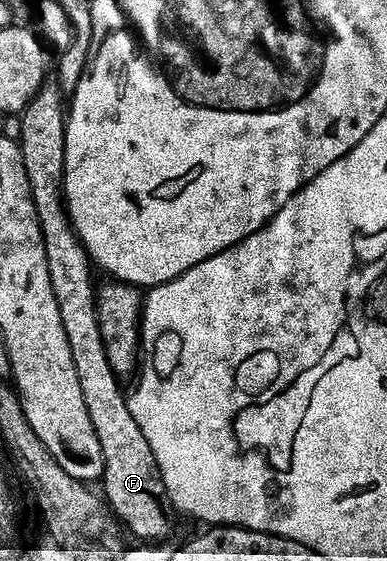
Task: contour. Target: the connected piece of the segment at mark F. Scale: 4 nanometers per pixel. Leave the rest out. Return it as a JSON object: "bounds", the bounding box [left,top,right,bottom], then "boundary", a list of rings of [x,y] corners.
{"bounds":[16,82,171,542],"boundary":[[[43,82],[38,92],[23,106],[17,117],[16,133],[20,158],[28,178],[30,196],[34,199],[38,228],[42,231],[52,294],[56,294],[56,306],[60,306],[60,322],[64,322],[68,350],[72,350],[72,362],[76,362],[80,394],[84,394],[84,406],[88,406],[88,418],[92,418],[92,430],[96,430],[96,442],[100,442],[100,454],[104,458],[100,485],[105,503],[113,519],[117,523],[119,520],[135,536],[135,541],[162,542],[170,532],[171,516],[164,503],[166,491],[162,485],[162,475],[156,466],[152,446],[148,446],[140,426],[136,426],[124,394],[118,390],[119,377],[110,368],[106,357],[106,347],[98,330],[96,288],[90,285],[92,265],[78,237],[74,235],[62,198],[62,146],[66,124],[64,102],[60,98],[57,83]]]}

